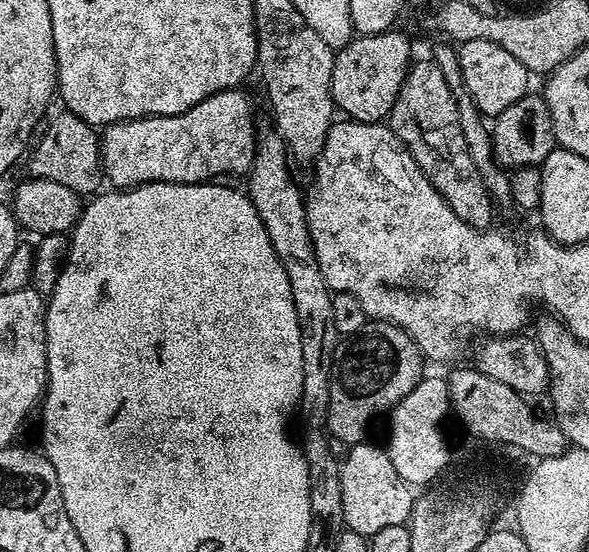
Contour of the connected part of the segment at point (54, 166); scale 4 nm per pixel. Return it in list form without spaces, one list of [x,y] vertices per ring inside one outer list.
[[[61,112],[51,119],[46,134],[42,138],[39,136],[33,142],[28,153],[28,161],[30,157],[29,176],[59,181],[64,183],[64,187],[72,187],[72,191],[76,191],[80,195],[97,194],[100,189],[98,184],[103,184],[104,181],[99,134],[96,132],[95,126],[89,125],[74,113]]]

